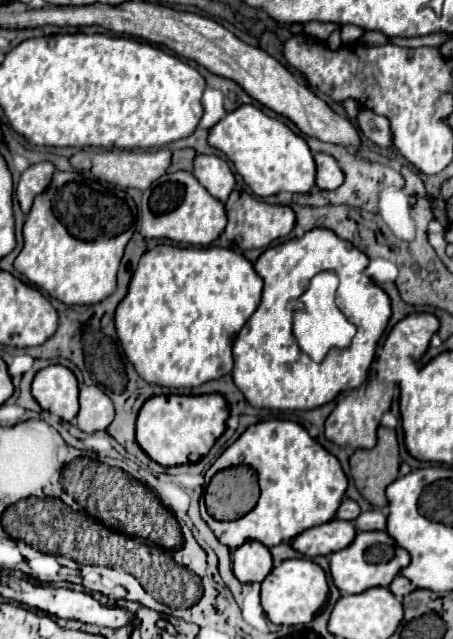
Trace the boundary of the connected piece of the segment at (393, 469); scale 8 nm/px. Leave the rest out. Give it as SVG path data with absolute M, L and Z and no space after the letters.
M380 427L378 429L378 443L372 449L358 449L350 459L350 473L354 477L354 483L358 491L364 495L364 499L372 507L384 507L388 505L386 499L386 487L398 477L400 471L400 449L398 449L398 437L394 429Z

